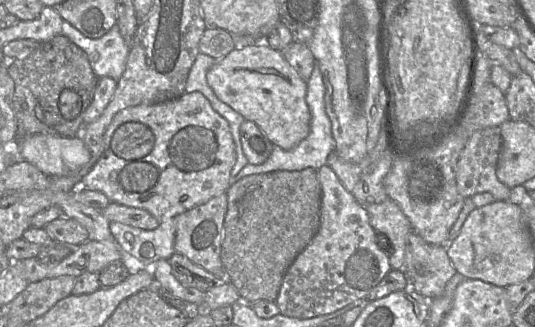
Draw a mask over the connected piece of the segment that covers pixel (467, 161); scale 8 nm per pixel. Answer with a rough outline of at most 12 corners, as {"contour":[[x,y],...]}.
{"contour":[[500,127],[476,131],[458,159],[463,198],[490,193],[508,201],[511,189],[496,175]]}

